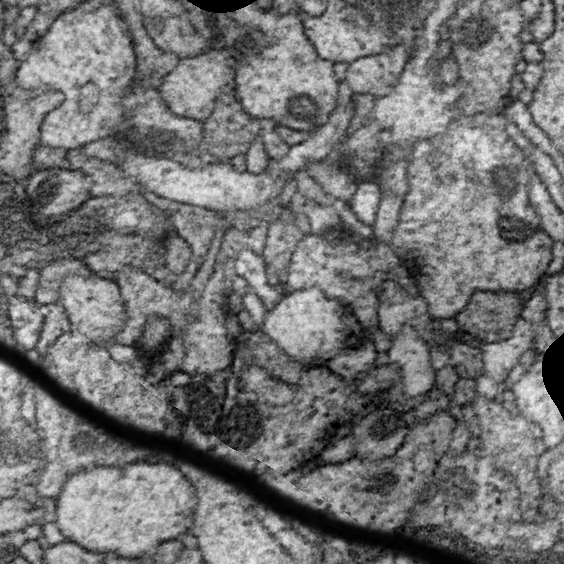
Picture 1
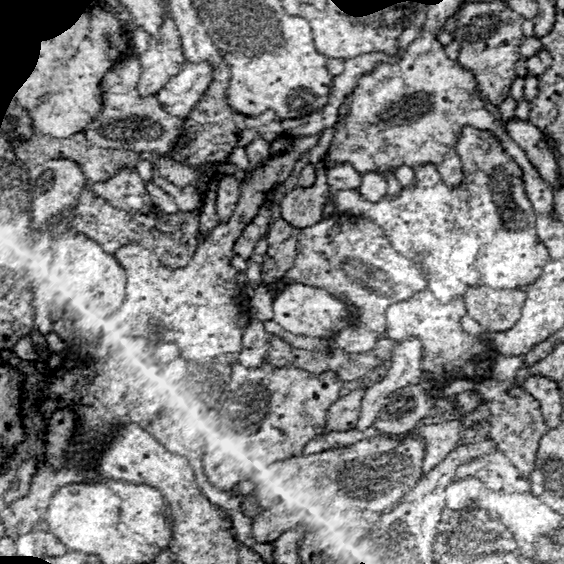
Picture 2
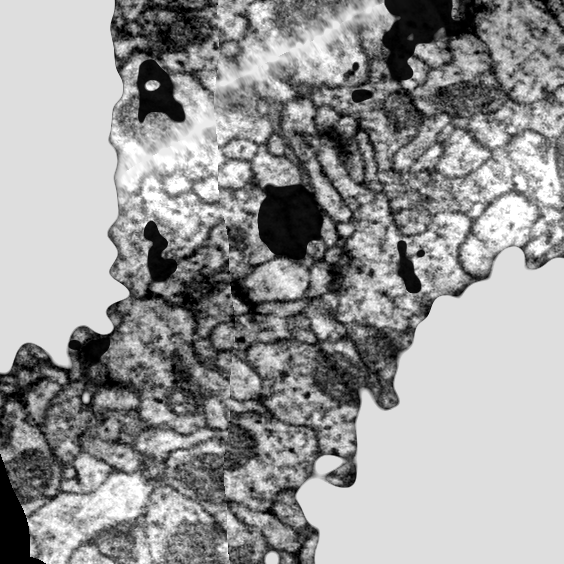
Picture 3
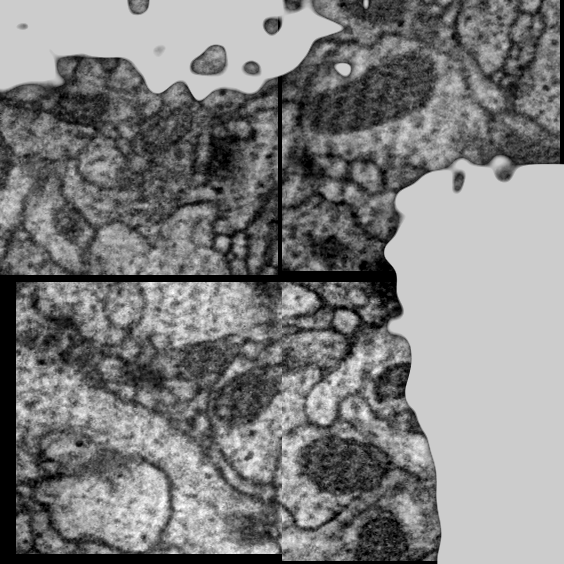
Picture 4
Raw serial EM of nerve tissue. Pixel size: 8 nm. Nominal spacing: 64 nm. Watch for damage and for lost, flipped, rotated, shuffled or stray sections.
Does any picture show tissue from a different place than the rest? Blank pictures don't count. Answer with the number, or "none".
none

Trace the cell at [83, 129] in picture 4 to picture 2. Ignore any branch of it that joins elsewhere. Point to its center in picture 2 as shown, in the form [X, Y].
[97, 164]

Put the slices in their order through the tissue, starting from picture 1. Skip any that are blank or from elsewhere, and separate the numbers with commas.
1, 2, 3, 4

